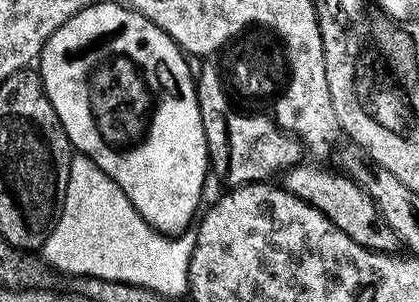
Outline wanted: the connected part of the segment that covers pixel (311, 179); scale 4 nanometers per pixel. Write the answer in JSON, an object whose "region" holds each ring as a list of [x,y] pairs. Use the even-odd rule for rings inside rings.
{"region":[[[302,161],[284,172],[280,176],[279,183],[287,193],[319,209],[319,213],[323,213],[323,217],[327,217],[335,226],[343,229],[343,233],[347,233],[351,241],[372,251],[396,252],[399,247],[398,235],[395,229],[391,229],[391,225],[387,225],[387,221],[383,221],[372,197],[353,179],[347,178],[344,173],[334,171],[328,171],[325,165],[318,165],[313,161]]]}

